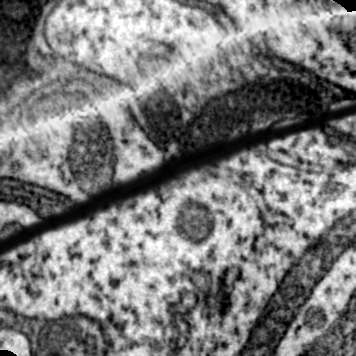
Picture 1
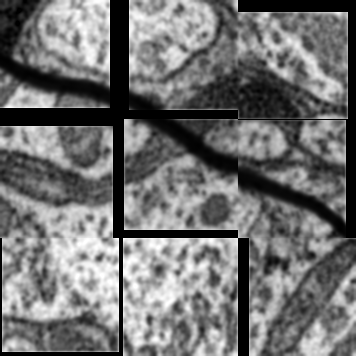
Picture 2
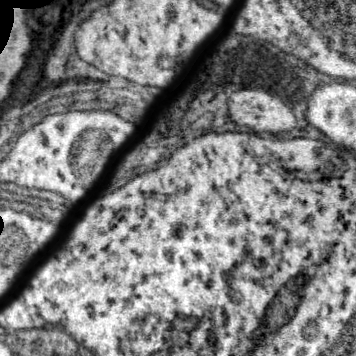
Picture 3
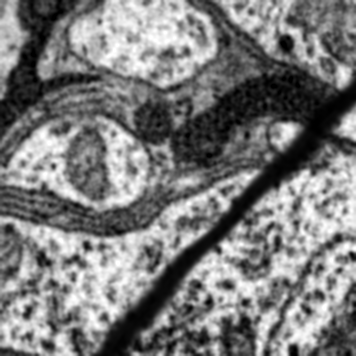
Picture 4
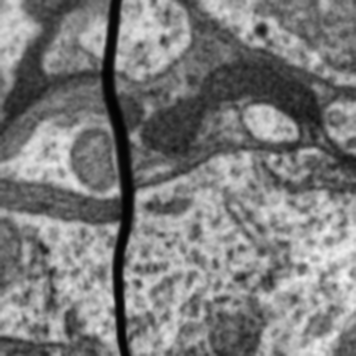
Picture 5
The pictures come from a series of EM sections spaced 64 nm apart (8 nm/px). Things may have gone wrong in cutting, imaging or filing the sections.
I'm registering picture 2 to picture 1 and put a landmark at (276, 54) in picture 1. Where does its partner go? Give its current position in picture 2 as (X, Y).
(247, 62)

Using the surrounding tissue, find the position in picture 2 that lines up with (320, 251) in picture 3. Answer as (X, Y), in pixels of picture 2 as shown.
(348, 242)

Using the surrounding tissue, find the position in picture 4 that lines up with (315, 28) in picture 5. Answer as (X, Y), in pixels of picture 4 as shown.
(339, 42)

